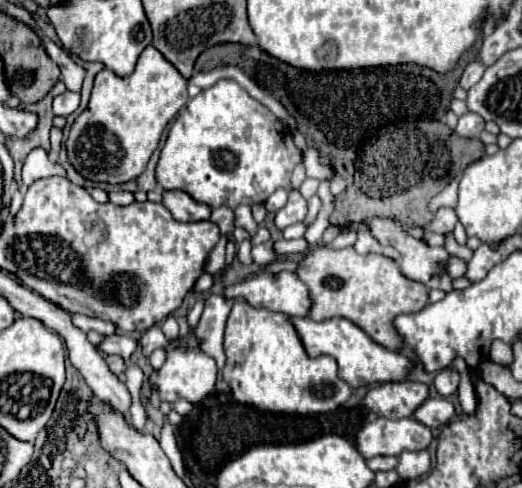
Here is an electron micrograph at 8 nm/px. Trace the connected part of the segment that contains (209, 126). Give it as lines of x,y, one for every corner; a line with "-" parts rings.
220,79
216,85
190,99
174,119
160,153
156,181
164,187
164,191
180,189
198,203
206,203
210,207
228,205
230,209
236,209
242,203
264,203
280,187
288,191
292,169
300,161
302,151
294,145
292,135
286,131
282,121
272,115
266,105
252,99
234,79

